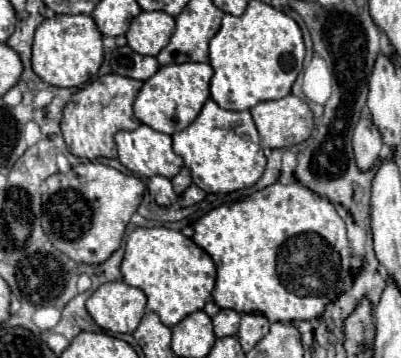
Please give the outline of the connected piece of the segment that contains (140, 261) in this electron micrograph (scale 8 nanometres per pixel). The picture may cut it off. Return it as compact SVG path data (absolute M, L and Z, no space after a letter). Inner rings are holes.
M135 228L127 236L121 274L129 286L145 292L147 310L155 312L165 326L175 326L185 316L203 310L215 286L211 256L191 238L169 228Z

